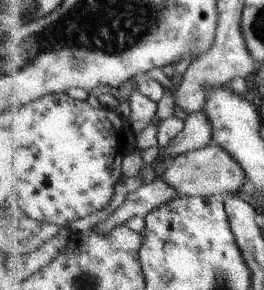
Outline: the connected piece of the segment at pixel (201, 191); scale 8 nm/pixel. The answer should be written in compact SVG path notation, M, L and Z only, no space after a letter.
M213 142L207 148L179 155L168 166L163 179L175 187L182 196L214 197L226 193L237 194L245 186L248 174L241 162L223 145Z

